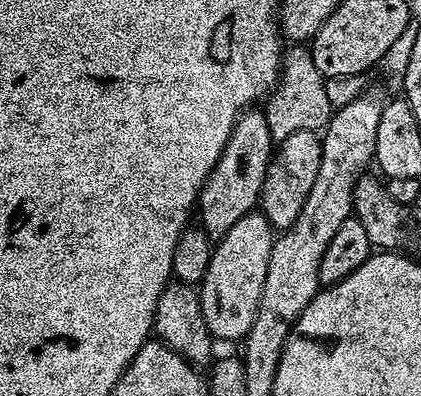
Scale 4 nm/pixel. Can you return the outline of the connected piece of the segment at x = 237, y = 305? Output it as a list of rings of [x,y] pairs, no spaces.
[[[250,212],[240,218],[212,247],[207,272],[199,284],[203,320],[214,339],[244,339],[251,324],[255,324],[255,312],[263,292],[263,280],[267,280],[267,264],[275,241],[275,229],[261,212]]]

